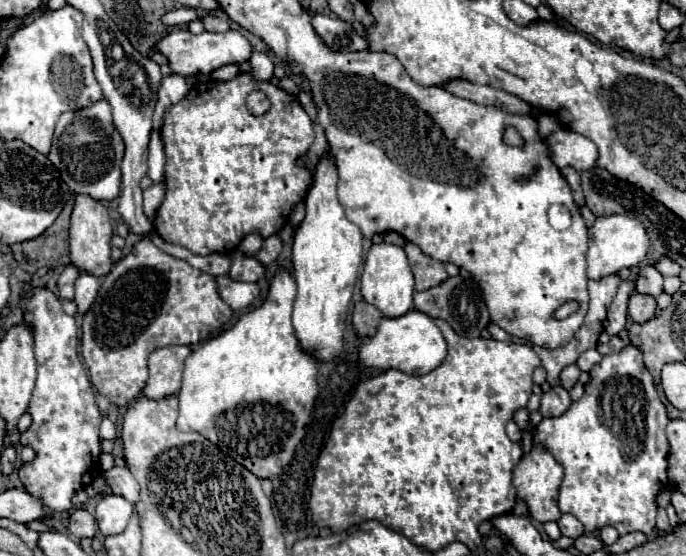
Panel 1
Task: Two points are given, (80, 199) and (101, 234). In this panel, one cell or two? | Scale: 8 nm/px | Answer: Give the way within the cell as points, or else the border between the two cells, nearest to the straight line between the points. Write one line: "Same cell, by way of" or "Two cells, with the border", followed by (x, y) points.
Same cell, by way of (91, 218)

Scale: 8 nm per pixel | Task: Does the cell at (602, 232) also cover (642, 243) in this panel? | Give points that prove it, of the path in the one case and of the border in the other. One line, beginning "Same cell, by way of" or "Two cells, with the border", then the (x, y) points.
Same cell, by way of (622, 239)

